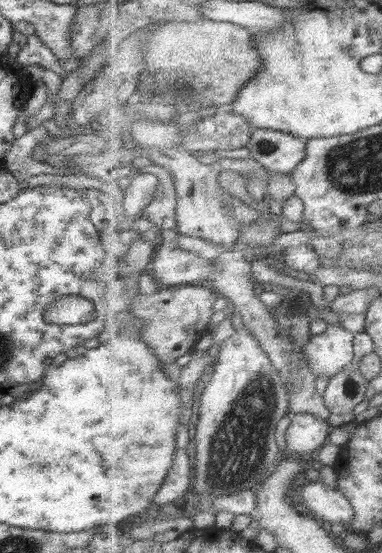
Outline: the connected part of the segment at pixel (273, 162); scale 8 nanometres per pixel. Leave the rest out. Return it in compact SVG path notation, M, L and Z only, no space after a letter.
M256 128L246 147L251 151L250 157L262 162L269 170L293 173L307 158L309 142L284 131Z

